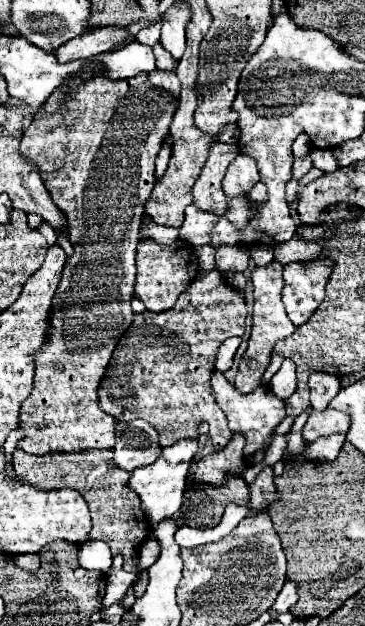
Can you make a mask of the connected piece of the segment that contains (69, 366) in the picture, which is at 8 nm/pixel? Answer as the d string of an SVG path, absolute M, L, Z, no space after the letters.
M146 73L122 81L112 81L102 75L84 83L74 79L66 101L64 97L58 97L56 91L48 99L44 113L36 115L22 135L18 151L38 169L52 201L68 215L68 239L74 247L74 255L64 265L62 281L52 300L48 339L36 353L34 389L20 411L20 427L26 437L18 441L18 447L26 453L78 453L114 447L116 421L98 407L96 391L118 339L130 327L134 317L130 301L134 297L138 231L142 225L144 203L150 197L154 183L154 159L170 135L170 119L176 109L178 99L168 91L154 87Z

